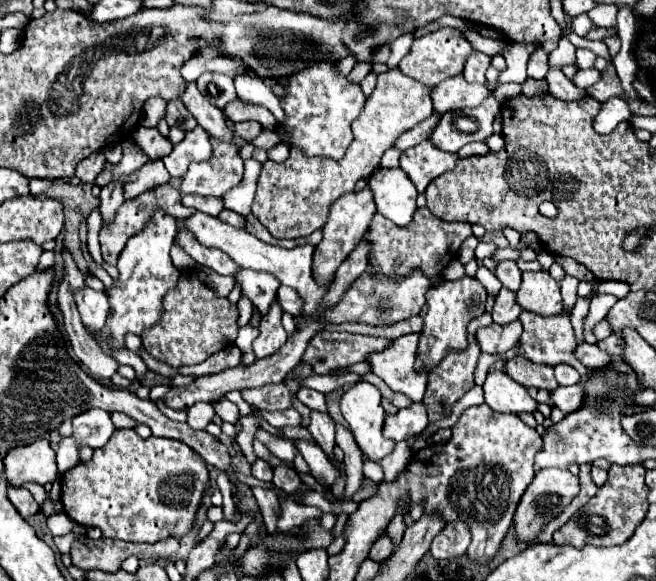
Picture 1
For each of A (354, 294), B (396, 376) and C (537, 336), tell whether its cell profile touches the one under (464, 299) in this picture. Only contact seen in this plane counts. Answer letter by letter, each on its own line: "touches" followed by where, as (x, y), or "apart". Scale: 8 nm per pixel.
A: touches (425, 300)
B: touches (415, 357)
C: apart

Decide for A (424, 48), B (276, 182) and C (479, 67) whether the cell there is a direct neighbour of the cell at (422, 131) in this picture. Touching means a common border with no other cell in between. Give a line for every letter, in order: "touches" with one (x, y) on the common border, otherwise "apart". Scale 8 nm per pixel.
A: apart
B: touches (414, 126)
C: apart

